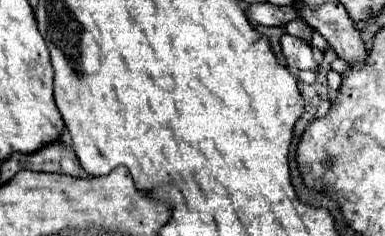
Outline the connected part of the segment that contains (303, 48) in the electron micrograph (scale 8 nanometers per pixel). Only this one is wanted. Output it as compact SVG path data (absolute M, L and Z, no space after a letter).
M283 34L281 36L281 50L283 50L289 66L297 66L303 70L315 70L317 68L317 62L313 60L311 46L303 38Z

